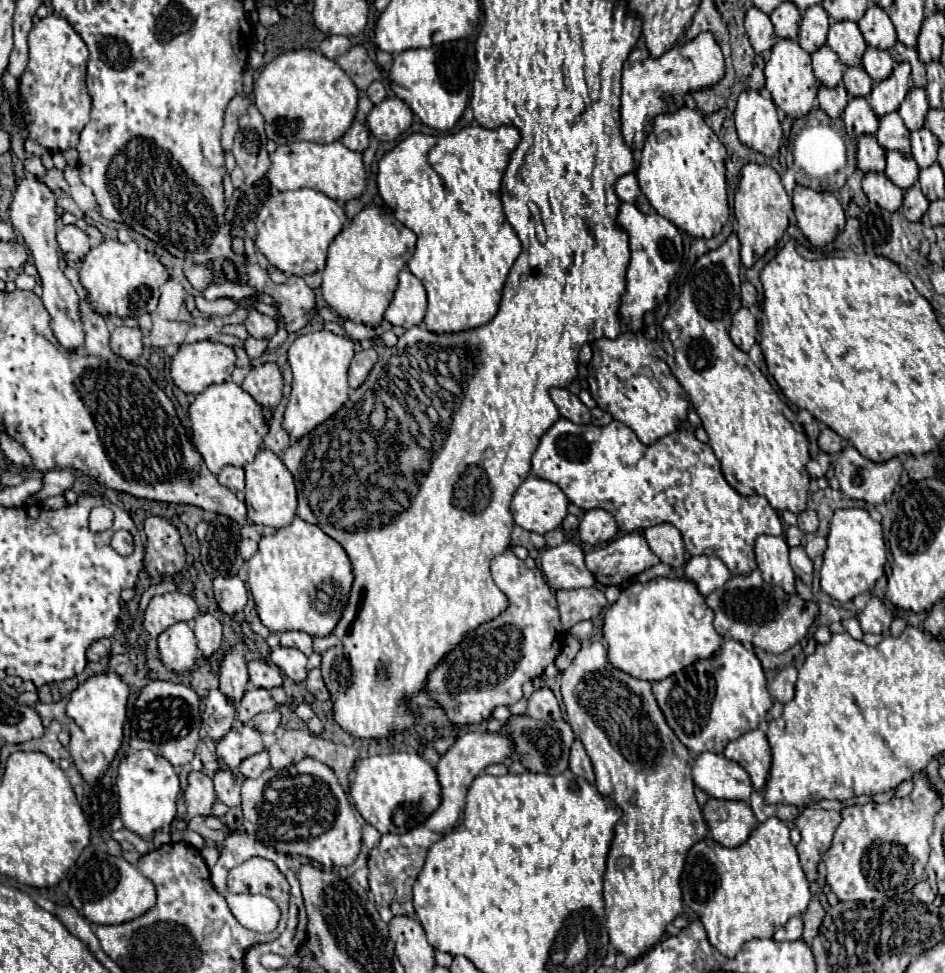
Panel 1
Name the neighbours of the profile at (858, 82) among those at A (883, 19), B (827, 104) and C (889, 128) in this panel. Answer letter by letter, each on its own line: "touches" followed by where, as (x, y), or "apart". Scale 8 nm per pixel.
A: apart
B: touches (846, 89)
C: apart

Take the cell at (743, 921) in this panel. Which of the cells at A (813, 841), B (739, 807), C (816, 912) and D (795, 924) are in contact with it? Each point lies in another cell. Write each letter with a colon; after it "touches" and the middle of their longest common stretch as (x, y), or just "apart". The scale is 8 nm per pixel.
A: touches (800, 864)
B: touches (733, 846)
C: touches (806, 907)
D: touches (785, 924)

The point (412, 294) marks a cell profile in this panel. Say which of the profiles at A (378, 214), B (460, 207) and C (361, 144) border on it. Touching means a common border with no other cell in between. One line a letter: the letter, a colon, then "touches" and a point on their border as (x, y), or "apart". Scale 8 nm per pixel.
A: touches (394, 292)
B: touches (424, 288)
C: apart

